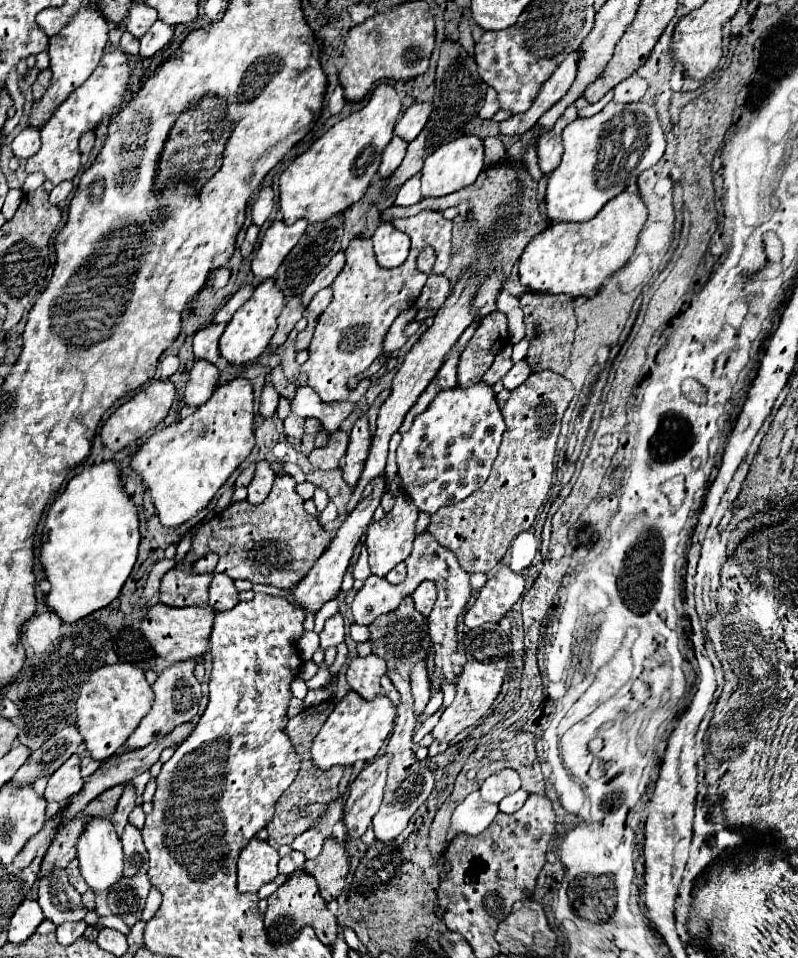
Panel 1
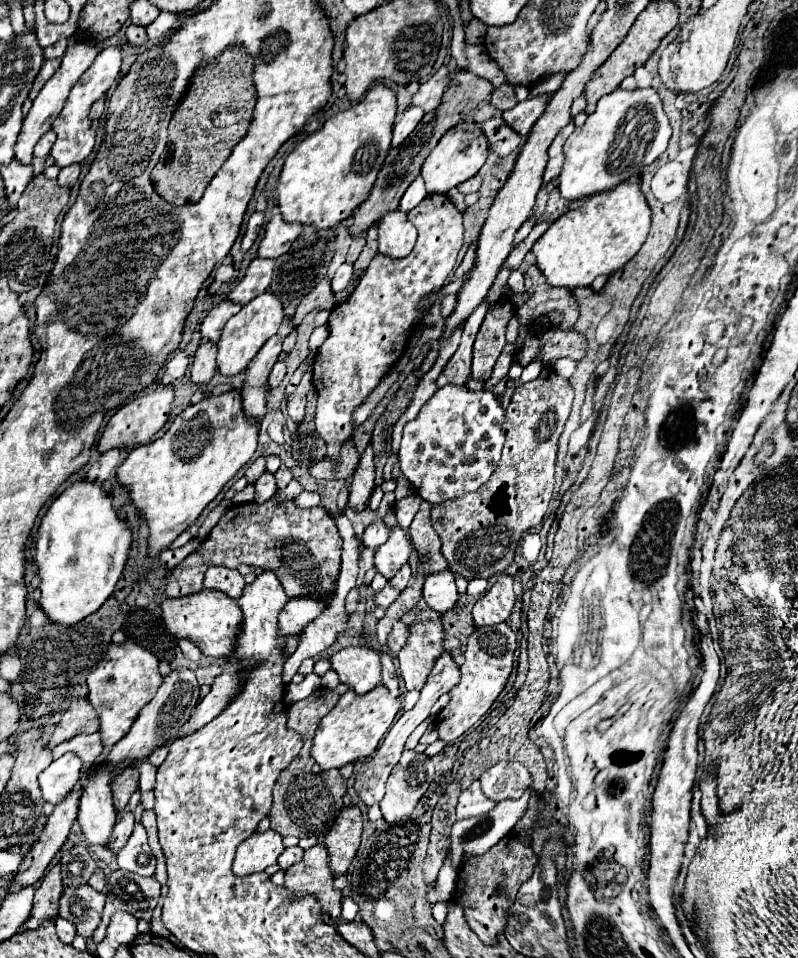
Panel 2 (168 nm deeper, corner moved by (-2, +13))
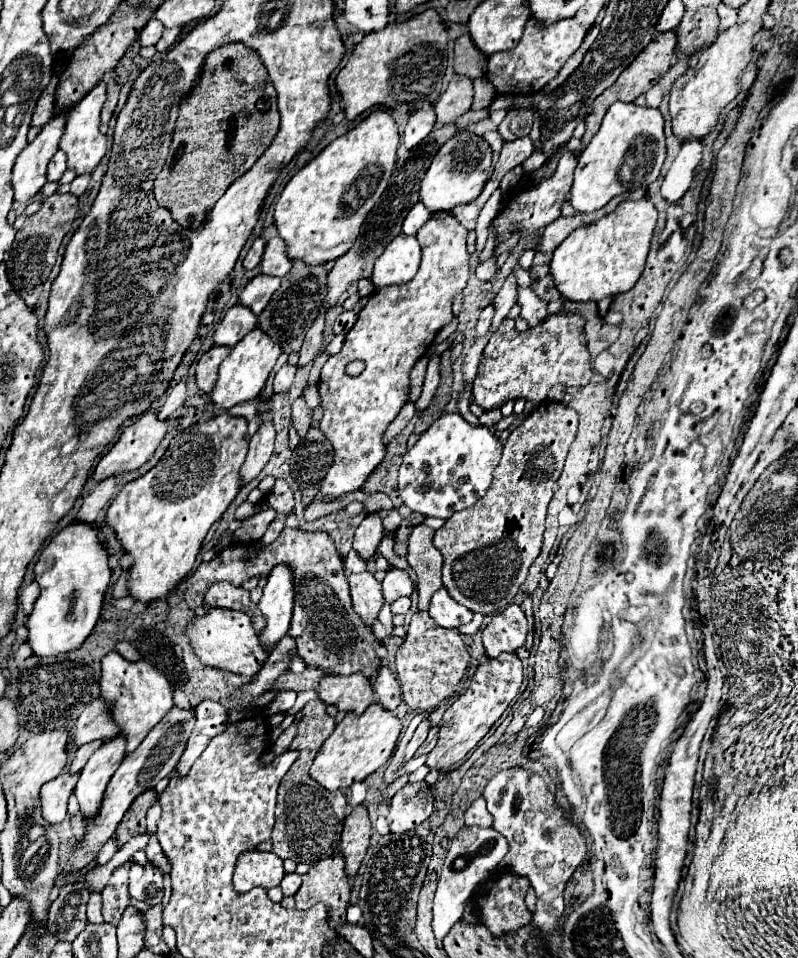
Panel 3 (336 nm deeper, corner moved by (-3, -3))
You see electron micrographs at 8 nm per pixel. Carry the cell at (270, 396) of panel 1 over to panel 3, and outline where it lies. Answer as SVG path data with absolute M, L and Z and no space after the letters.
M283 364L279 370L277 370L277 374L275 374L275 392L287 392L289 390L289 386L293 384L293 378L295 378L295 366L291 366L291 364Z

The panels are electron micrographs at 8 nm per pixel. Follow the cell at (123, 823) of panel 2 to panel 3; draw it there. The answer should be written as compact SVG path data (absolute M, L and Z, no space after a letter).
M131 862L117 868L113 872L109 884L101 892L101 896L103 896L103 918L105 918L105 922L109 922L113 926L119 924L125 908L129 906L129 892L127 892L127 872L129 872L129 868L131 868Z

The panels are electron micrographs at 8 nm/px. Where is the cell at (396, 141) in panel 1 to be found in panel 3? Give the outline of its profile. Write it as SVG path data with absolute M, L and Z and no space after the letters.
M433 108L429 110L417 110L409 122L407 122L407 128L405 128L405 136L403 136L403 142L405 142L405 148L413 148L417 146L423 138L427 138L431 134L431 130L435 128L435 112Z

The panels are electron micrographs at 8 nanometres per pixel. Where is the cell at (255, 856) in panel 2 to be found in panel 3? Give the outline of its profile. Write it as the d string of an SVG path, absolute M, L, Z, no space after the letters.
M249 850L249 852L243 852L237 860L233 886L241 894L249 892L255 886L269 890L273 886L279 886L283 876L285 876L283 860L277 854Z

